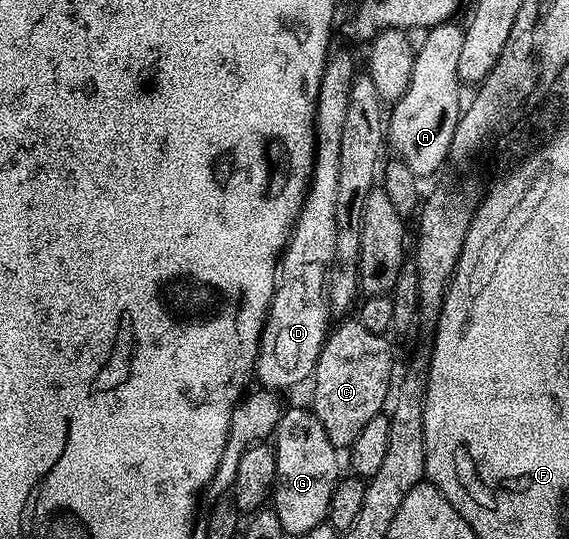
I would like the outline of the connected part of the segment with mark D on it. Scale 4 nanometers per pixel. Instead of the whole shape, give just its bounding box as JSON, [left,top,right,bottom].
[254,49,357,391]

